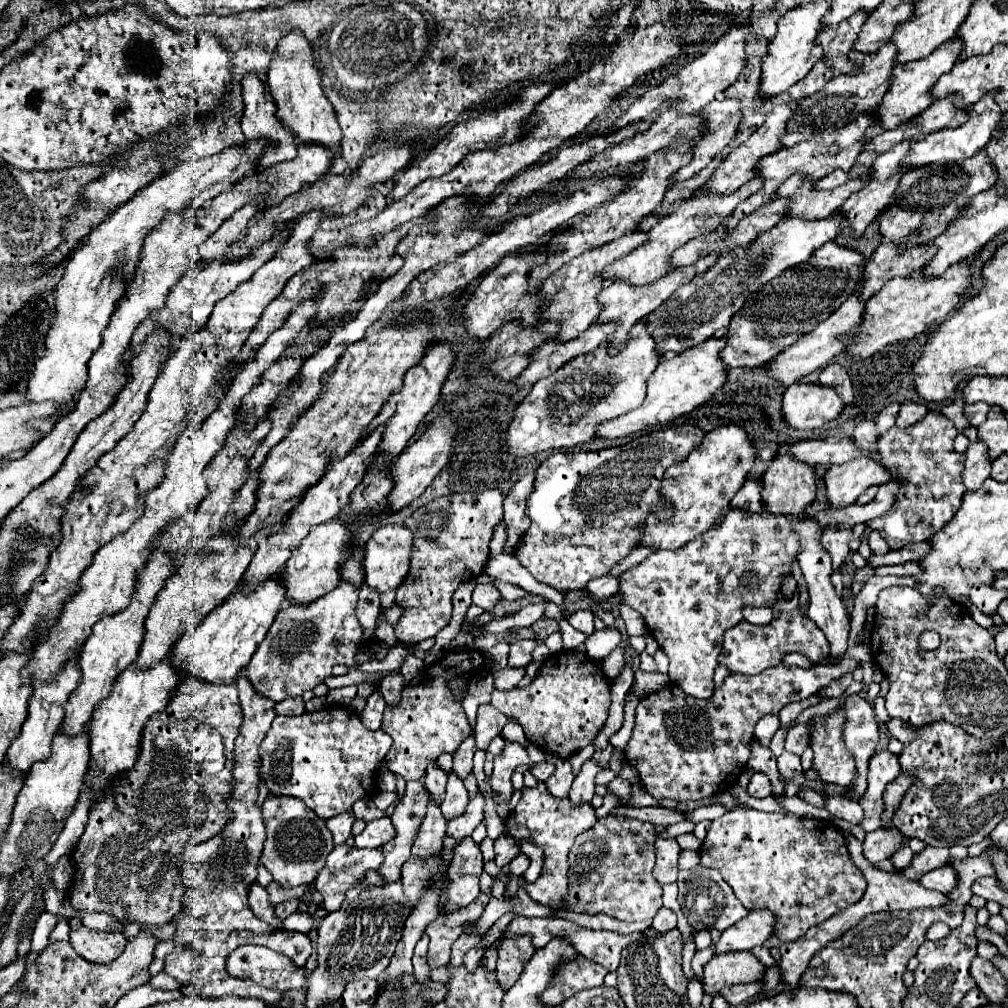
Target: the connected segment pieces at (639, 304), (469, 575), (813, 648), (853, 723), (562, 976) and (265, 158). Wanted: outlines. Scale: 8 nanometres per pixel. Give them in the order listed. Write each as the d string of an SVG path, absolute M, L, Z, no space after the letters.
M710 255L710 257L704 257L704 259L698 259L696 265L690 265L690 267L684 267L680 271L670 271L666 277L660 277L658 281L650 283L650 285L644 285L644 287L630 287L622 281L612 281L610 285L602 287L602 291L598 293L598 305L602 307L596 323L616 323L616 331L614 335L610 337L608 345L610 345L610 353L618 353L622 349L622 345L626 343L626 337L628 337L628 331L632 325L636 325L638 321L642 321L648 313L652 313L658 305L662 305L678 287L686 285L686 281L692 281L696 275L704 273L706 269L710 269L710 265L714 265L716 257Z
M486 489L482 493L452 493L432 499L430 503L418 507L404 521L404 525L414 535L414 549L410 555L410 573L396 591L396 603L402 607L402 615L398 625L394 627L394 633L400 643L420 643L428 637L434 637L440 629L444 629L450 623L452 595L456 587L466 579L474 579L482 575L484 571L484 565L490 557L490 539L494 535L494 527L502 521L504 497L506 495L498 489Z
M798 609L790 613L782 613L780 619L770 621L766 627L756 627L752 623L742 621L740 625L732 627L724 635L724 647L722 655L718 661L726 667L732 669L732 673L742 673L742 675L754 675L770 665L776 665L784 653L798 651L806 655L810 661L824 661L828 657L828 641L822 635L822 631L810 621L808 617L802 617Z
M858 694L850 695L843 708L846 718L844 743L856 759L857 770L855 781L850 785L852 791L845 796L858 801L867 788L868 761L876 753L880 733L874 719L874 709L863 697Z
M576 957L574 961L566 961L562 969L558 969L558 979L554 979L554 985L542 993L542 1005L560 1005L574 993L590 987L600 987L604 983L608 969L588 961L584 957Z
M248 73L242 79L242 87L244 87L244 115L242 115L242 133L246 135L248 141L262 141L264 149L262 149L262 161L258 161L258 169L266 169L270 165L276 165L280 161L290 161L296 157L296 143L294 143L294 135L282 127L280 119L276 117L276 105L272 101L266 99L266 85L264 81L254 75Z

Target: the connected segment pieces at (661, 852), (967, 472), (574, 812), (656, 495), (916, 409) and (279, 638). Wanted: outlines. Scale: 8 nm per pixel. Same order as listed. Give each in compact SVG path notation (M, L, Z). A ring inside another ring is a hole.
M658 839L656 841L654 877L656 877L658 883L676 883L678 853L680 853L680 847L674 839Z
M982 441L970 443L970 447L966 451L962 481L964 481L968 491L982 487L982 481L986 481L986 477L990 477L990 459L986 457L986 453L988 451L986 451L986 445Z
M540 781L538 787L534 789L524 789L522 791L522 799L514 811L514 815L508 817L508 835L512 835L518 843L522 841L530 841L538 847L544 849L544 869L542 875L538 877L538 881L534 883L524 883L526 893L542 903L542 905L562 905L564 895L568 893L568 851L574 845L574 839L592 829L596 823L596 815L590 803L580 805L580 807L570 807L568 799L556 799L548 793L546 785Z
M694 425L680 427L658 427L654 433L638 437L628 445L602 449L602 451L576 451L576 453L554 453L538 469L534 479L532 503L528 499L528 517L532 521L522 545L518 545L514 557L524 565L536 581L546 583L560 591L582 589L590 579L608 575L608 571L624 559L642 539L638 525L654 511L660 519L672 517L670 503L660 497L660 481L670 465L684 461L704 439L704 433Z
M912 401L902 403L898 419L896 419L896 425L898 425L898 429L906 429L906 427L918 423L926 413L928 413L926 405L918 405L918 403L912 403Z
M342 581L334 591L312 605L290 605L278 611L266 639L258 645L258 651L246 665L246 679L254 685L256 693L278 703L286 697L296 697L314 689L338 663L356 667L356 653L362 647L362 627L354 615L358 593L358 587Z

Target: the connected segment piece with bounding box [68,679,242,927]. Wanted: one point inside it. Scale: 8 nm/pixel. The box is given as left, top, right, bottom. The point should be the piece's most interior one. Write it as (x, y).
(152, 810)

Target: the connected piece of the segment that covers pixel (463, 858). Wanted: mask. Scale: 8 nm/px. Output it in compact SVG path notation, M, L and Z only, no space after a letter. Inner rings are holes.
M444 837L444 847L450 847L454 851L454 859L448 867L448 879L450 885L446 889L446 901L444 911L454 913L460 907L470 905L480 895L480 875L482 875L482 853L480 847L470 839L462 839L460 845L456 841Z

